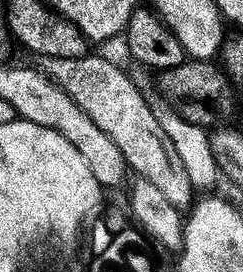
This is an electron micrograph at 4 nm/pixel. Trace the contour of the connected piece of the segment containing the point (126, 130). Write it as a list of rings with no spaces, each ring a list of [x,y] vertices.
[[[88,56],[81,59],[53,59],[46,63],[45,73],[121,148],[128,167],[139,173],[144,182],[153,184],[164,194],[169,204],[187,208],[196,201],[197,187],[191,183],[189,172],[173,157],[173,151],[163,136],[156,111],[151,111],[139,86],[118,66],[107,58]]]

